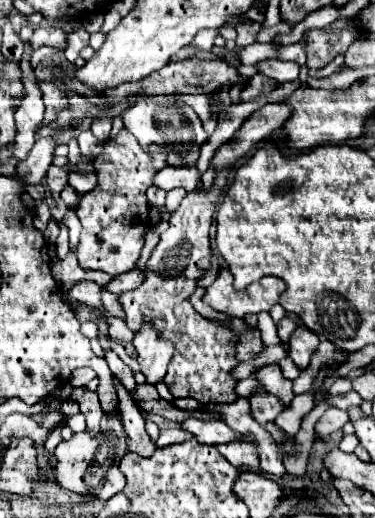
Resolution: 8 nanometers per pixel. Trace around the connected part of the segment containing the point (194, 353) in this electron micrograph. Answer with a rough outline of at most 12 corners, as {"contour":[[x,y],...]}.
{"contour":[[236,163],[182,199],[118,297],[126,327],[174,343],[176,399],[234,403],[236,333],[184,295],[210,265],[208,231]]}

